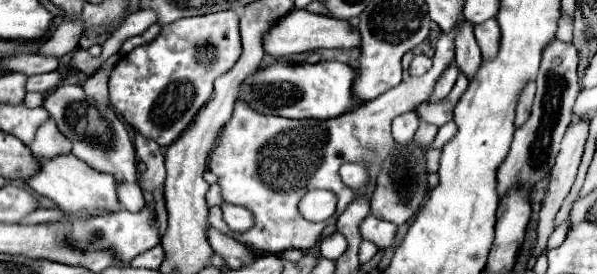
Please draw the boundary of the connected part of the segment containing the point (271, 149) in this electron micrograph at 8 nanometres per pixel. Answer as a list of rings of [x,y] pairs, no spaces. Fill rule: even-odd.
[[[453,29],[453,33],[441,33],[441,37],[437,41],[435,57],[433,57],[433,67],[423,77],[411,77],[409,81],[403,81],[401,85],[397,85],[395,89],[383,93],[381,97],[377,97],[373,101],[367,101],[361,107],[357,107],[355,111],[345,113],[345,115],[335,117],[335,119],[327,119],[327,121],[295,121],[295,119],[285,119],[285,117],[277,117],[277,115],[257,113],[245,101],[237,101],[231,121],[223,127],[223,133],[219,133],[219,141],[215,143],[215,153],[211,153],[209,169],[211,169],[211,173],[215,173],[219,177],[221,197],[223,197],[225,203],[241,205],[241,207],[245,207],[245,209],[249,209],[253,213],[253,227],[249,227],[243,233],[231,231],[227,227],[227,223],[223,221],[221,207],[211,207],[209,209],[209,219],[207,219],[209,225],[213,225],[215,229],[227,233],[235,241],[251,247],[257,253],[281,253],[285,249],[301,249],[301,251],[305,251],[305,249],[315,247],[321,231],[327,225],[337,223],[339,215],[347,209],[347,205],[351,201],[355,201],[357,197],[371,199],[371,195],[375,191],[377,175],[383,169],[385,159],[391,155],[391,151],[395,147],[395,141],[391,137],[391,121],[397,115],[407,113],[413,105],[425,103],[429,99],[431,89],[433,89],[439,73],[443,73],[443,69],[455,57],[455,33],[457,33],[457,29]],[[343,163],[365,163],[367,165],[369,179],[367,179],[367,185],[361,191],[353,191],[353,189],[343,185],[343,181],[341,181],[341,177],[337,173]],[[307,189],[329,189],[329,191],[333,191],[337,195],[337,199],[339,199],[335,215],[329,217],[323,223],[311,223],[311,221],[305,221],[305,219],[299,221],[301,213],[297,211],[297,203],[303,199]]]

